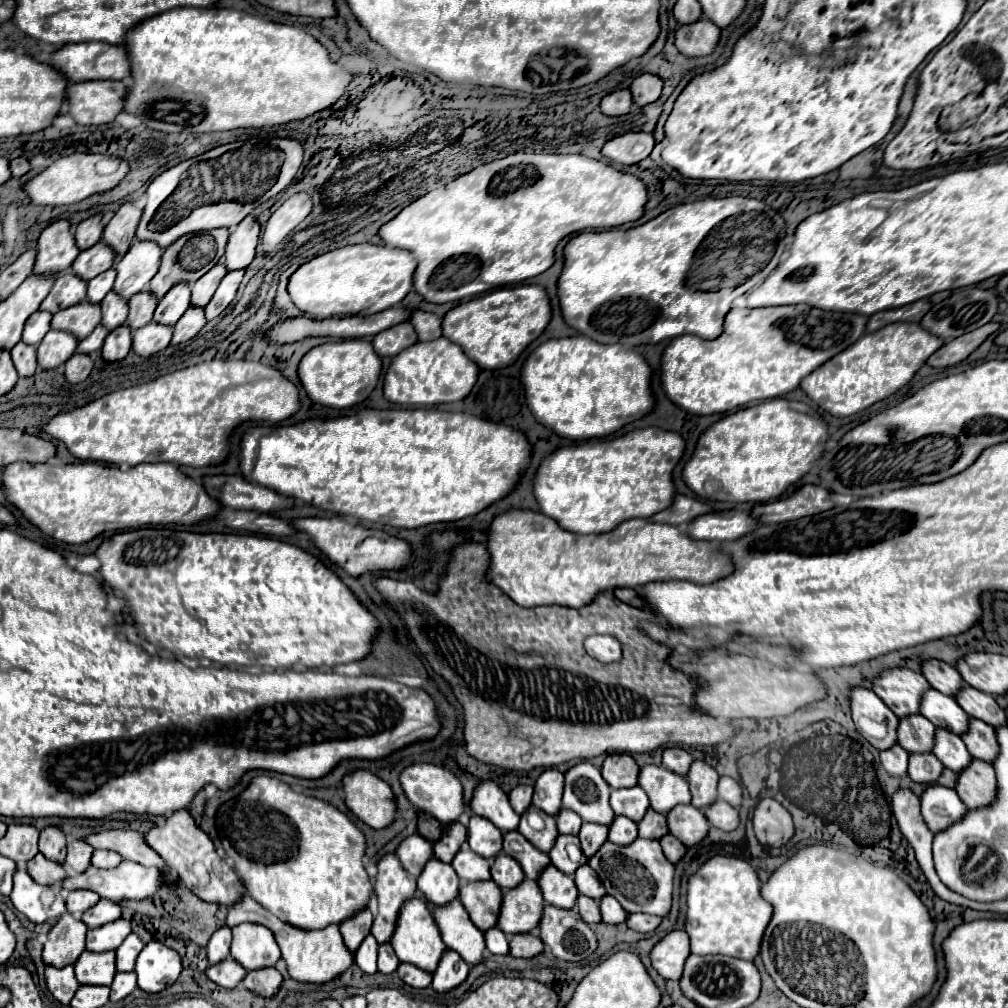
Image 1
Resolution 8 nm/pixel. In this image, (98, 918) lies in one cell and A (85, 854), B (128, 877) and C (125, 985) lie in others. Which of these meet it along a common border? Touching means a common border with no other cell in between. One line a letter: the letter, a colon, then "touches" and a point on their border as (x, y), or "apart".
A: apart
B: touches (110, 900)
C: apart

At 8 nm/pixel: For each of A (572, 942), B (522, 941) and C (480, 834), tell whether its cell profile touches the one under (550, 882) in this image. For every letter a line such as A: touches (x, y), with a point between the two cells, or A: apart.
A: touches (559, 907)
B: apart
C: apart

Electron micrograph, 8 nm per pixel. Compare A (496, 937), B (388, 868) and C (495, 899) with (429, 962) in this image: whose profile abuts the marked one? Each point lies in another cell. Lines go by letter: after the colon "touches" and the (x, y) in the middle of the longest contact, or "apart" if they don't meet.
A: apart
B: touches (398, 916)
C: apart

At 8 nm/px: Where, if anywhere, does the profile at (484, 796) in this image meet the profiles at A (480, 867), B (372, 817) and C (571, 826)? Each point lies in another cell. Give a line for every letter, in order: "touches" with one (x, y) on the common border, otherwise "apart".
A: apart
B: apart
C: apart

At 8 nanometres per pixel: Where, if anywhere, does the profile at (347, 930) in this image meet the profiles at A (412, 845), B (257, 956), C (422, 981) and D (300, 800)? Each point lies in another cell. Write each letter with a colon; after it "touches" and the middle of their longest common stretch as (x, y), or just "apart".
A: apart
B: apart
C: apart
D: touches (354, 915)

